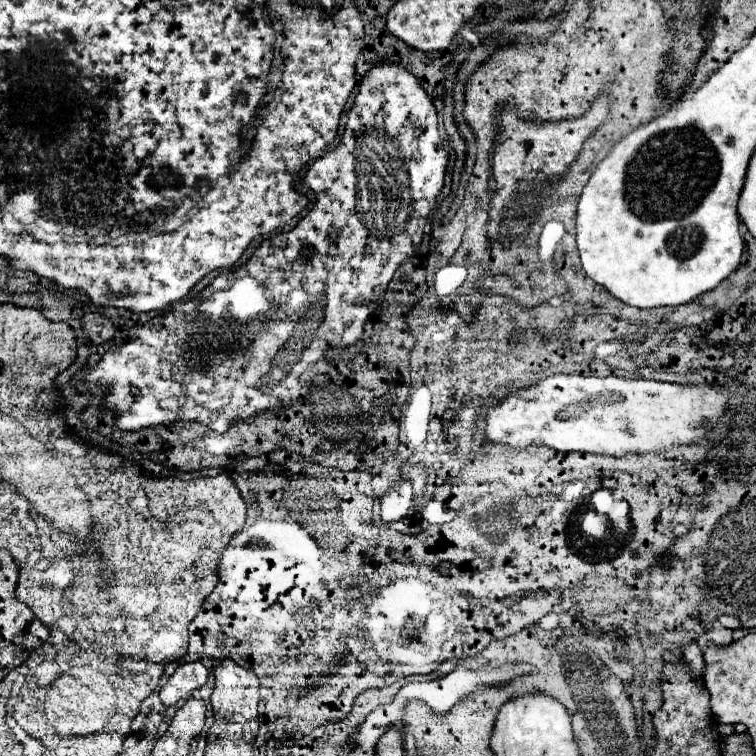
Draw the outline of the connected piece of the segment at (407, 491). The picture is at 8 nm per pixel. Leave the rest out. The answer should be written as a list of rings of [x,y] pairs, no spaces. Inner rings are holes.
[[[408,482],[404,484],[398,484],[396,488],[388,490],[386,494],[382,494],[382,520],[386,524],[392,524],[392,522],[398,522],[402,518],[408,516],[408,508],[412,504],[412,488]]]

